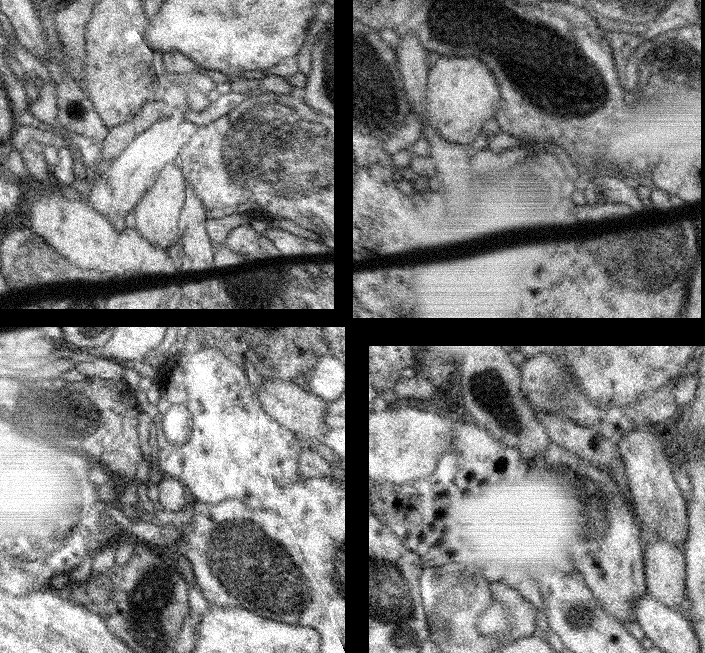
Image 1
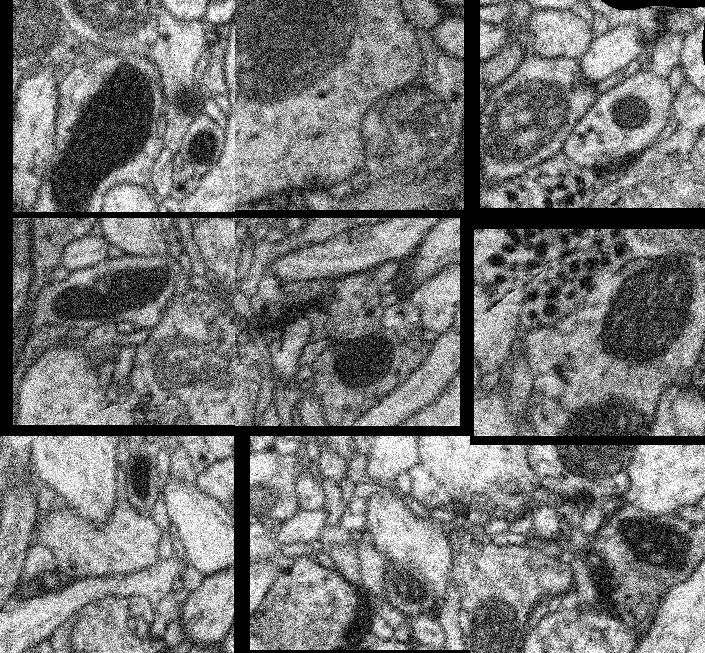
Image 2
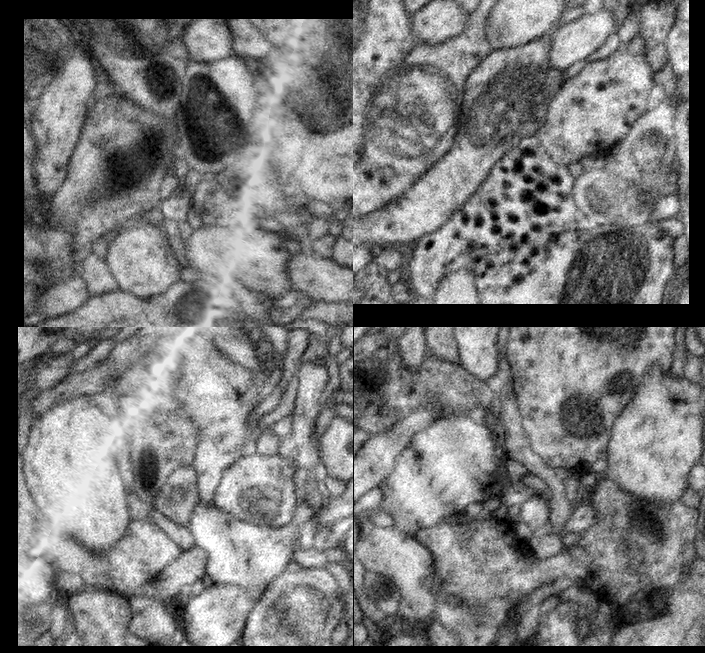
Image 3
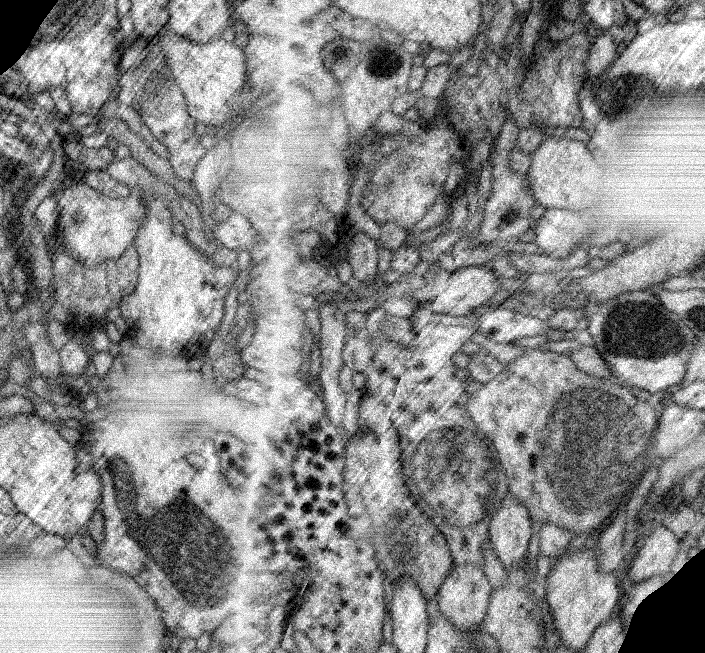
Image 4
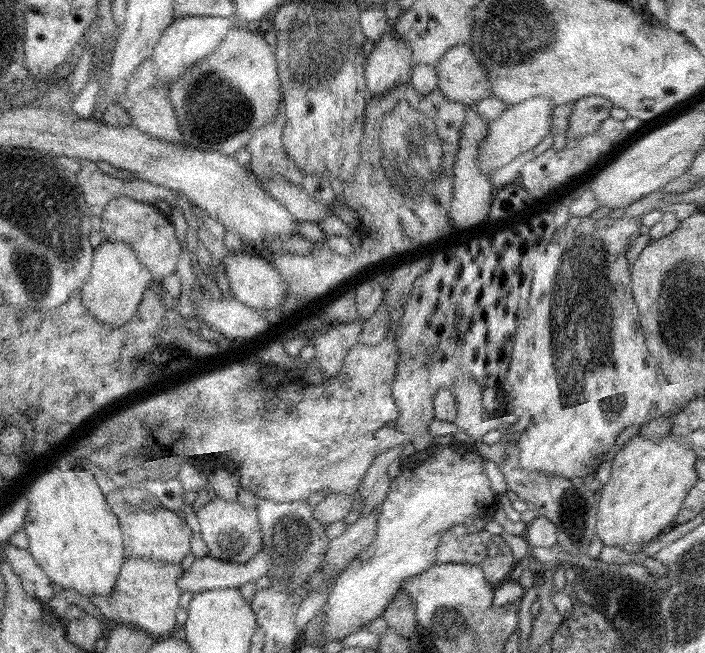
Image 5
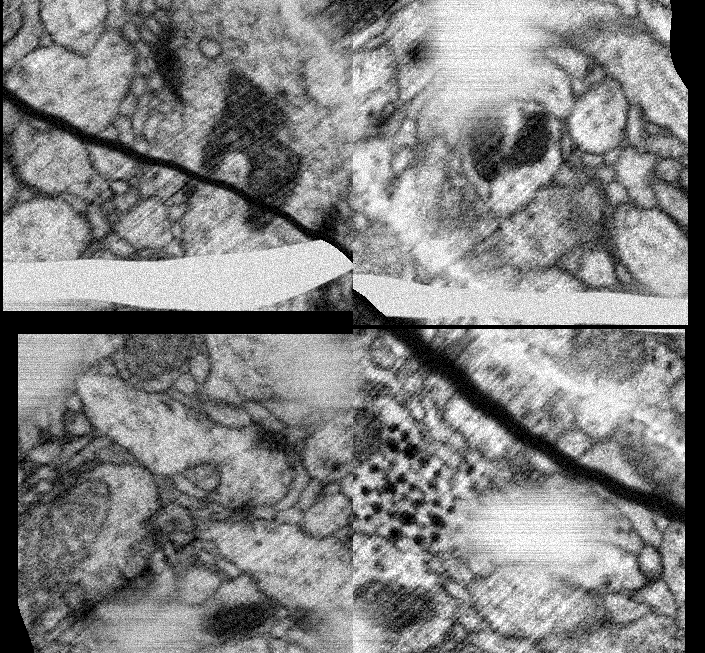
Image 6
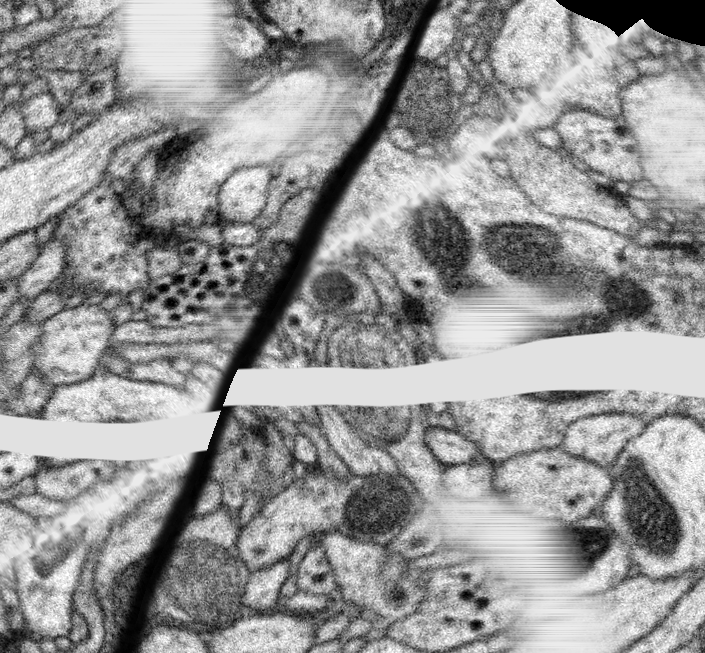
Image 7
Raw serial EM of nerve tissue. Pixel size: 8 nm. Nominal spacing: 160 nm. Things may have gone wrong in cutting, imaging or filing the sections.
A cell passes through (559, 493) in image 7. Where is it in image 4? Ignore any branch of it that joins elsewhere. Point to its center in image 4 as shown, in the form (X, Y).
(559, 230)

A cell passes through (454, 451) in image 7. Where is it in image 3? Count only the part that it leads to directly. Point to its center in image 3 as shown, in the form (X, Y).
(506, 97)

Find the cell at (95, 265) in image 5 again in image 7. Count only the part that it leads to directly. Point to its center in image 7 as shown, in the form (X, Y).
(596, 439)

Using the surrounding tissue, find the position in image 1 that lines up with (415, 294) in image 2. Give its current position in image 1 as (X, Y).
(381, 408)

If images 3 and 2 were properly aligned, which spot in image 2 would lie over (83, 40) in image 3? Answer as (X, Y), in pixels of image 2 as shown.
(64, 13)

